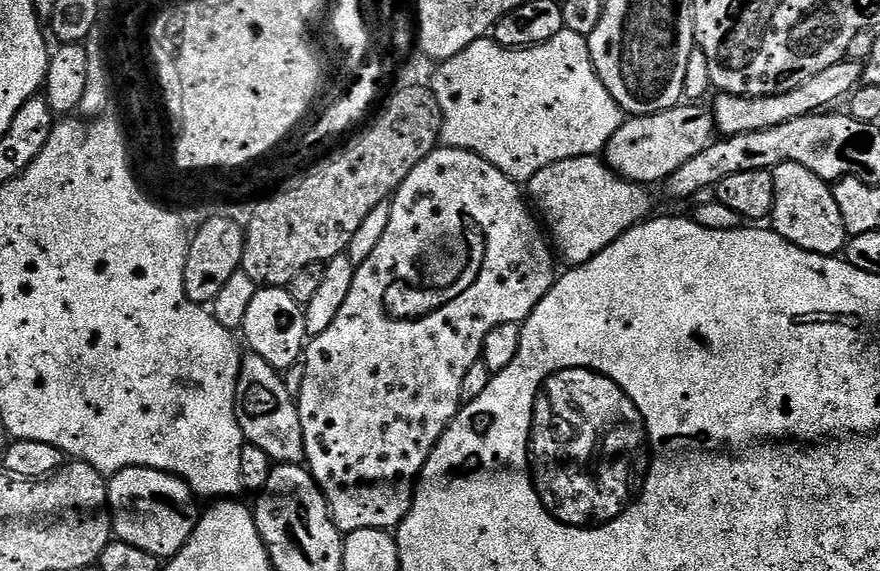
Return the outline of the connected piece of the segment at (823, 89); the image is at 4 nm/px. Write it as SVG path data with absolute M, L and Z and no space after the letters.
M845 58L834 66L822 70L817 76L805 80L803 84L793 87L791 90L781 91L779 94L753 97L729 94L717 95L716 105L711 105L710 111L714 117L715 127L719 131L721 128L724 131L721 133L725 137L733 136L739 132L760 132L763 128L773 128L776 124L781 124L787 120L795 120L797 116L807 116L817 110L824 110L835 105L832 103L835 100L842 99L844 95L847 97L861 83L861 80L861 61Z

